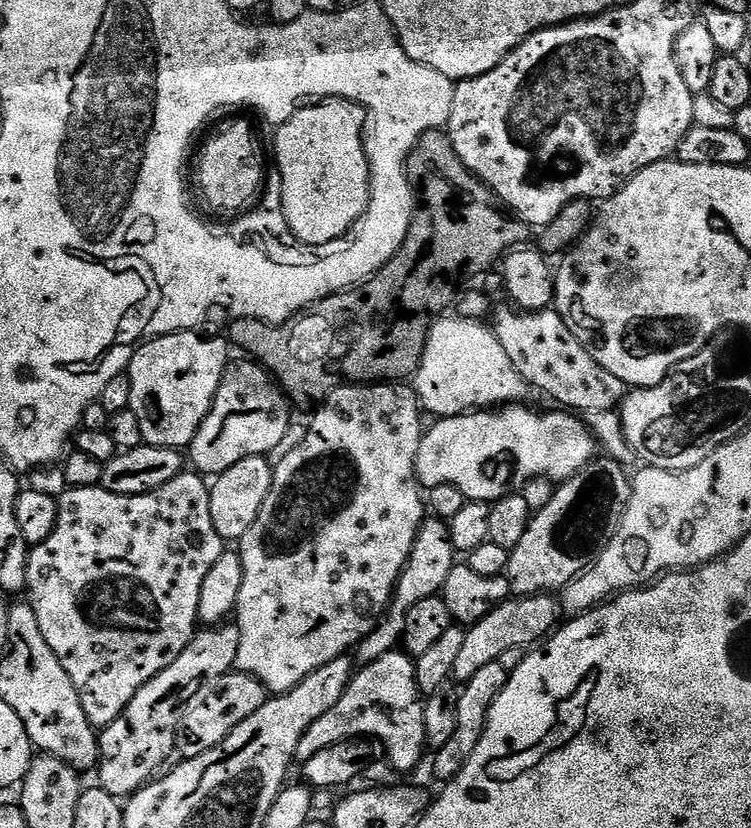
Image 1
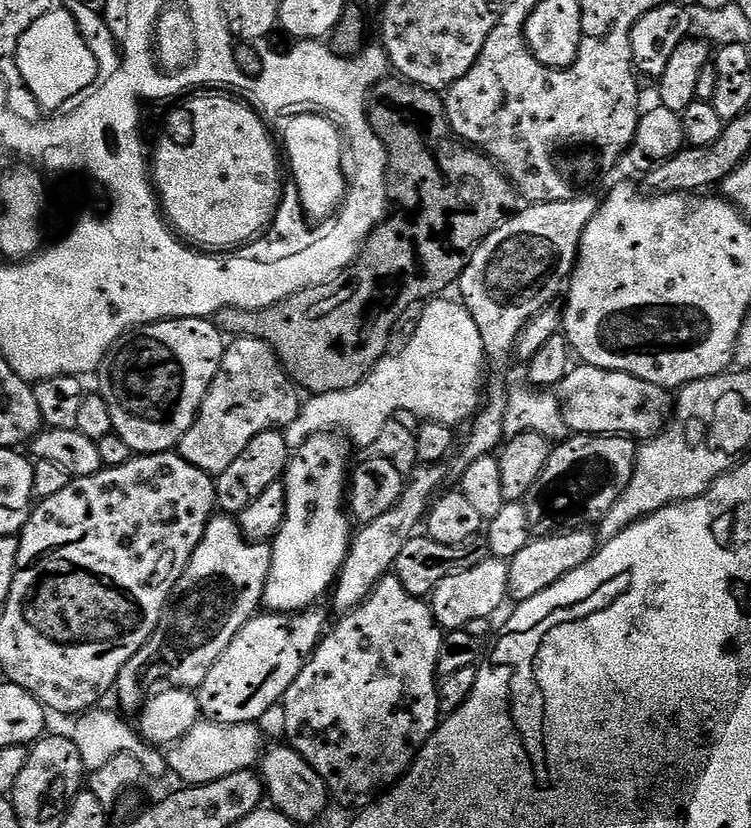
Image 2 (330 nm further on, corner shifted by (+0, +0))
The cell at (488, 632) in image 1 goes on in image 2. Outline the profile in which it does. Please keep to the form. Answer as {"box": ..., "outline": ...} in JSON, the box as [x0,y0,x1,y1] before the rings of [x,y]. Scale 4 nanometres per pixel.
{"box":[508,527,598,601],"outline":[[[591,527],[574,528],[554,536],[538,536],[529,539],[518,554],[508,561],[508,594],[513,601],[529,600],[542,590],[554,586],[566,574],[578,570],[596,553],[598,536]]]}

